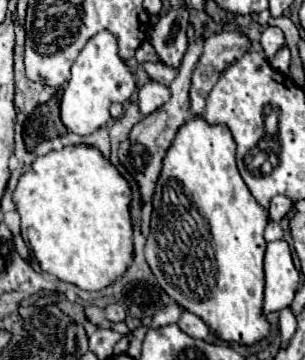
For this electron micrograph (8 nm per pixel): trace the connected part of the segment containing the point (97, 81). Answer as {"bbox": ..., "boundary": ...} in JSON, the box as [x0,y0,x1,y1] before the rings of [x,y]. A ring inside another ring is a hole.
{"bbox":[61,32,135,136],"boundary":[[[99,32],[85,44],[85,48],[81,50],[71,68],[71,78],[61,98],[61,120],[67,126],[67,130],[79,136],[89,136],[111,120],[109,106],[113,102],[129,100],[133,90],[135,90],[135,78],[129,72],[127,64],[117,54],[115,36]]]}

